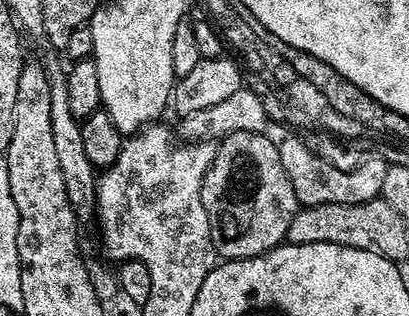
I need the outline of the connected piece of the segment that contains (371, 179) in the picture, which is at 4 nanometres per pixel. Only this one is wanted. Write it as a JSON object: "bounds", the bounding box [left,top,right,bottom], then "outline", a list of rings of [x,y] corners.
{"bounds":[278,138,388,207],"outline":[[[299,138],[280,141],[278,148],[281,165],[289,176],[289,184],[293,184],[293,192],[300,207],[317,204],[361,204],[382,195],[388,159],[371,158],[368,162],[361,163],[356,170],[342,170],[341,167],[334,166],[329,159],[314,154]]]}

